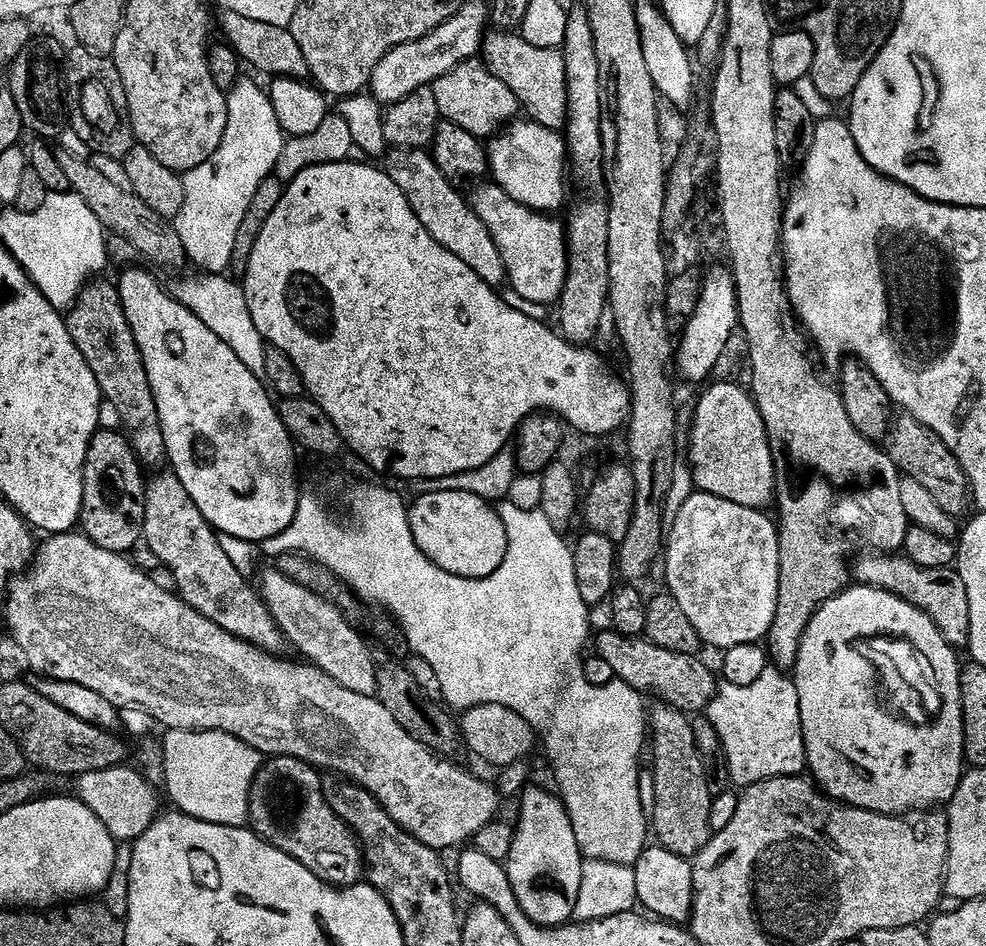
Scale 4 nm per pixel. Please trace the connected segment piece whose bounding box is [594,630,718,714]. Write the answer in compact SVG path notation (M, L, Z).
M605 630L597 638L594 652L610 665L617 680L628 683L641 694L653 692L657 701L674 706L685 714L703 713L718 691L717 673L715 676L700 661L699 655L674 654L674 650L662 650L662 646L654 646L646 638Z

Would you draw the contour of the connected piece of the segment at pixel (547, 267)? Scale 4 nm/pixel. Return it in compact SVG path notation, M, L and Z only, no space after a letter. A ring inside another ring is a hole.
M494 182L489 188L480 188L470 196L474 214L494 238L502 254L507 287L512 287L528 304L552 304L564 293L568 273L568 241L566 228L551 215L533 212L532 209L514 202L506 190Z

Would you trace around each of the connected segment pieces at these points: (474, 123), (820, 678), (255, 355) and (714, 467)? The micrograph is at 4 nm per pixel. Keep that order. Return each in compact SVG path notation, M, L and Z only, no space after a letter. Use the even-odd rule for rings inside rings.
M473 58L454 66L450 74L442 74L442 78L434 81L430 87L438 102L441 117L447 123L462 126L466 134L491 138L505 126L513 123L522 112L514 90L510 90L506 82L494 78L488 65L480 58Z
M849 586L839 592L834 598L830 598L814 614L810 626L806 626L806 634L802 638L802 646L798 650L794 679L798 690L798 706L802 714L802 734L806 754L810 758L811 779L833 800L839 800L841 804L849 804L852 808L861 808L867 812L877 812L883 816L898 816L917 810L932 810L937 806L947 806L960 785L966 771L964 759L964 711L960 701L960 669L961 661L956 661L957 649L952 648L942 638L938 626L922 614L910 602L890 594L886 590L866 588L863 586ZM905 696L908 700L920 704L920 712L928 716L921 724L900 724L900 716L896 713L896 700Z
M200 274L197 277L197 280L184 280L174 288L176 299L182 306L190 309L198 319L206 322L206 326L210 326L210 330L214 330L214 334L218 334L222 342L229 344L234 354L238 354L240 361L250 371L257 374L263 373L266 344L261 340L250 318L243 287L237 281L235 284L234 281L227 280L229 277L224 274Z
M716 384L713 388L708 388L700 396L700 401L696 404L696 410L691 413L690 433L688 436L688 456L687 463L692 471L693 485L699 491L706 494L714 494L718 498L726 498L726 502L738 502L738 506L746 506L747 508L767 509L767 504L771 505L776 498L776 463L772 457L772 448L768 444L768 431L762 422L762 414L758 410L758 406L752 400L752 393L747 387L739 388L736 384Z

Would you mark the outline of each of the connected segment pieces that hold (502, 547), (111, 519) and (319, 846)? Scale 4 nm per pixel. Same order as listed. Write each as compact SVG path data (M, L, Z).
M430 493L413 499L408 524L422 554L430 558L430 562L455 576L481 580L494 574L494 570L498 570L498 566L502 566L506 558L508 540L502 518L491 503L474 494Z
M100 430L92 437L84 463L84 497L79 527L83 535L102 546L102 550L128 554L141 543L146 514L143 474L140 459L128 443L127 435Z
M274 756L265 759L256 772L252 783L252 789L248 795L248 824L257 836L273 844L278 850L290 854L306 870L310 870L319 880L327 880L329 884L337 888L346 888L350 884L361 883L366 869L362 861L360 845L352 831L330 810L326 798L322 794L320 785L322 776L317 769L310 764L304 764L293 756Z

